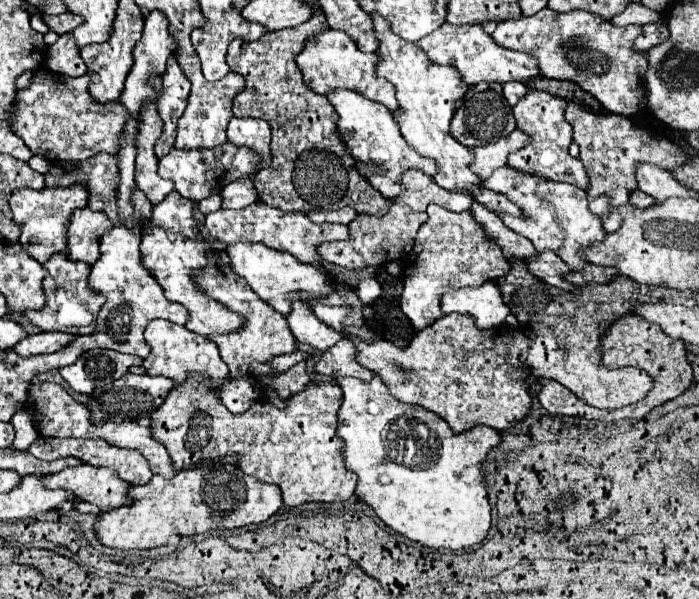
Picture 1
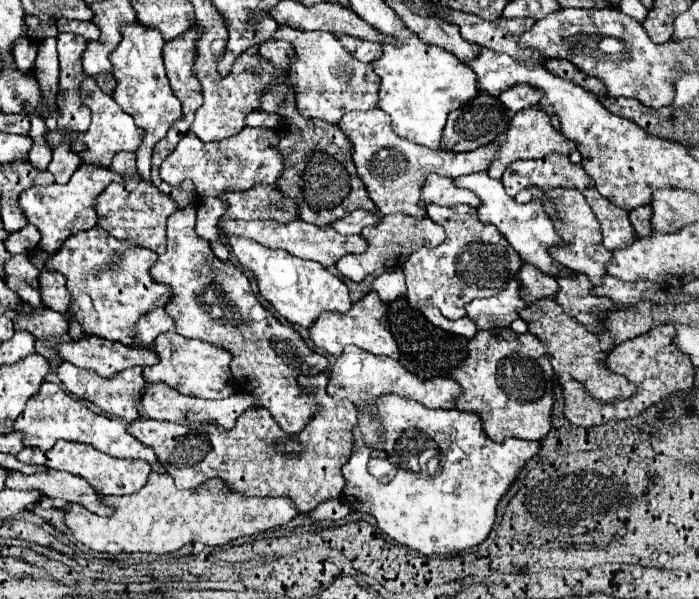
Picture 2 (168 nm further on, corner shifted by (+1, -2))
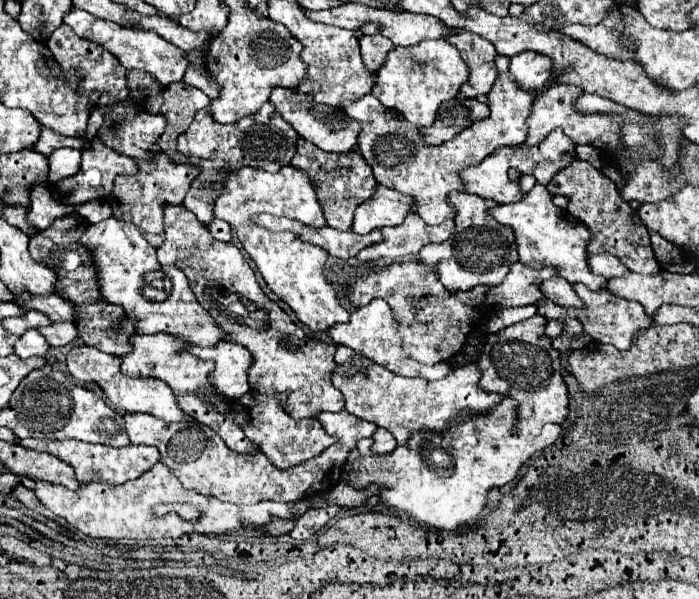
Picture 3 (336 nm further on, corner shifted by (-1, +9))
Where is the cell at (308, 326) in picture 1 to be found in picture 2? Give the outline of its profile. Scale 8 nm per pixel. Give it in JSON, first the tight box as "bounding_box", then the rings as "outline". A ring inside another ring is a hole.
{"bounding_box":[310,292,400,360],"outline":[[[370,292],[368,296],[364,296],[358,304],[354,304],[350,308],[348,314],[330,314],[330,312],[324,312],[314,328],[310,328],[310,338],[312,342],[326,350],[328,354],[332,356],[340,356],[344,352],[344,348],[348,344],[354,344],[366,352],[372,352],[372,354],[384,354],[384,356],[390,356],[394,360],[400,358],[400,352],[398,352],[398,344],[390,332],[390,324],[388,324],[388,308],[386,304],[378,298],[376,292]]]}

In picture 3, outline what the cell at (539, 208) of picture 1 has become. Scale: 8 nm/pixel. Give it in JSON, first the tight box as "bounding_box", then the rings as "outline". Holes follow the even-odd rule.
{"bounding_box":[586,251,628,279],"outline":[[[586,251],[586,255],[588,255],[588,267],[590,267],[590,271],[596,273],[596,275],[602,275],[606,279],[610,279],[610,277],[622,277],[628,271],[626,265],[618,257],[608,255],[604,251],[602,253],[590,253],[590,251]]]}

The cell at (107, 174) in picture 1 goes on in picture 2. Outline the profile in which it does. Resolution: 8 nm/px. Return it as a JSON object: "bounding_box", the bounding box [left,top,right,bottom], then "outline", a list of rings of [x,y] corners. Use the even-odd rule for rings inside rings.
{"bounding_box":[96,152,176,254],"outline":[[[120,152],[114,156],[114,162],[110,166],[112,172],[120,174],[124,182],[110,184],[98,198],[96,212],[98,212],[98,226],[102,226],[108,234],[112,234],[118,240],[134,240],[138,246],[150,248],[156,254],[162,254],[166,250],[166,220],[170,214],[176,212],[176,202],[162,194],[154,184],[142,180],[136,170],[136,156]]]}

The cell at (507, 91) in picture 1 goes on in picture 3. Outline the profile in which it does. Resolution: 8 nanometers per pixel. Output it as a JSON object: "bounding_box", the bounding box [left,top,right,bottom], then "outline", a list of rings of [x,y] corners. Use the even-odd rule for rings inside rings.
{"bounding_box":[510,53,550,93],"outline":[[[518,53],[510,59],[510,75],[520,89],[528,93],[540,91],[550,79],[548,57],[536,57],[536,53]]]}

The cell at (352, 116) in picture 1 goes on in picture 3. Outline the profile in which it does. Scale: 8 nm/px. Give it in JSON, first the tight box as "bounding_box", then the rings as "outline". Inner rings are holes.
{"bounding_box":[344,55,534,225],"outline":[[[496,55],[498,79],[488,93],[488,121],[478,121],[476,125],[464,129],[460,137],[442,145],[426,145],[416,125],[400,117],[400,113],[394,109],[386,109],[374,95],[364,95],[360,101],[344,107],[344,113],[360,123],[358,149],[364,161],[372,167],[376,181],[388,189],[410,195],[414,199],[412,211],[418,213],[428,225],[440,225],[442,221],[454,217],[454,211],[448,205],[446,197],[450,191],[460,191],[460,177],[456,177],[456,173],[462,167],[482,163],[500,147],[524,143],[528,131],[526,117],[534,97],[530,93],[524,93],[524,89],[516,89],[516,83],[512,77],[508,77],[508,61],[510,59],[504,55]]]}

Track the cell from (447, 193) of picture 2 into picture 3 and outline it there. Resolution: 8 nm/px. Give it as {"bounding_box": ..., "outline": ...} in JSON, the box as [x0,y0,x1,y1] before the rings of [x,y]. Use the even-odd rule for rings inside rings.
{"bounding_box":[460,129,576,203],"outline":[[[556,129],[556,133],[550,133],[540,145],[534,145],[528,149],[522,149],[522,147],[498,149],[488,159],[484,159],[480,165],[460,169],[460,179],[462,179],[464,191],[468,191],[468,193],[476,193],[476,195],[492,199],[496,203],[512,203],[512,201],[518,201],[520,197],[524,197],[524,193],[520,191],[518,183],[508,177],[510,167],[518,169],[520,175],[534,175],[538,183],[546,185],[552,179],[552,175],[558,173],[562,169],[562,165],[566,165],[572,159],[576,159],[574,143],[568,141],[568,137],[564,137],[564,133],[560,133],[560,129]]]}

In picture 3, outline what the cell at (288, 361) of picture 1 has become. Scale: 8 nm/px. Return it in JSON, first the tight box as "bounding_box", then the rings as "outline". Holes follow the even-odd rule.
{"bounding_box":[158,205,344,417],"outline":[[[166,205],[164,207],[164,227],[166,227],[166,241],[158,249],[158,261],[160,265],[174,265],[182,269],[182,273],[188,277],[190,289],[196,295],[198,303],[210,313],[214,323],[222,329],[224,341],[234,341],[244,345],[252,353],[252,365],[248,369],[248,381],[250,389],[256,393],[274,393],[282,409],[292,417],[314,417],[320,411],[340,411],[344,407],[344,399],[340,397],[340,391],[334,389],[330,377],[336,369],[334,353],[336,345],[326,345],[320,339],[308,337],[274,301],[270,301],[260,285],[256,283],[254,271],[240,253],[238,247],[232,243],[216,241],[210,231],[182,205]]]}

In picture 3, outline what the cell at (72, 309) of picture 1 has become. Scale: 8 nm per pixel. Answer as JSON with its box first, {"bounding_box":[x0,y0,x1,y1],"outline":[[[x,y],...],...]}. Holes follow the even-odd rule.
{"bounding_box":[80,217,222,345],"outline":[[[108,217],[100,223],[92,223],[84,229],[80,243],[88,249],[92,263],[96,267],[96,277],[98,277],[98,287],[100,287],[100,297],[106,303],[118,305],[124,309],[124,315],[134,321],[134,329],[138,335],[146,335],[146,333],[168,333],[172,337],[184,339],[192,345],[214,345],[216,341],[222,341],[220,337],[220,329],[216,329],[216,325],[212,325],[212,321],[208,321],[208,313],[204,313],[204,309],[200,309],[194,293],[190,291],[190,285],[184,277],[184,273],[180,269],[176,269],[174,265],[162,267],[156,259],[156,249],[144,239],[142,231],[132,225],[132,223],[124,223],[116,217]],[[150,271],[162,271],[170,283],[170,295],[164,301],[150,301],[144,297],[144,275]]]}

